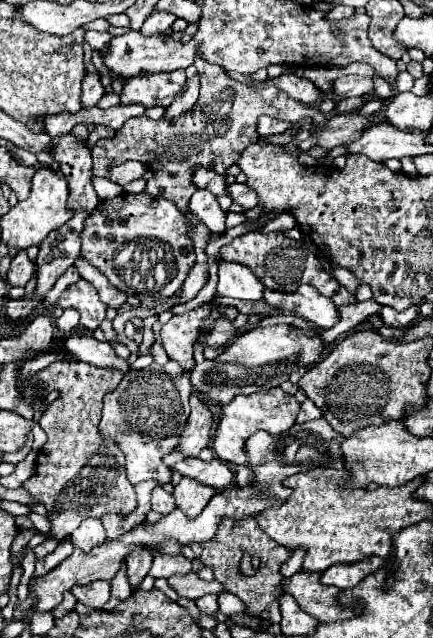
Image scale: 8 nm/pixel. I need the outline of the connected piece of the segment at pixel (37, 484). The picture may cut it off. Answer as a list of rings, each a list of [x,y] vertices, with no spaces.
[[[54,362],[42,372],[33,376],[42,382],[42,392],[48,394],[53,390],[58,390],[60,396],[50,404],[46,414],[40,418],[40,426],[46,432],[48,440],[38,452],[36,460],[36,472],[32,478],[24,482],[24,488],[38,498],[50,512],[50,524],[54,540],[60,540],[62,536],[72,534],[82,520],[86,518],[102,518],[108,512],[116,514],[130,514],[136,510],[136,494],[132,484],[126,478],[126,468],[124,468],[124,456],[118,444],[114,440],[104,440],[100,436],[98,424],[102,418],[102,400],[108,392],[114,392],[122,380],[122,372],[106,370],[106,368],[94,368],[92,364],[82,364],[82,362]]]

